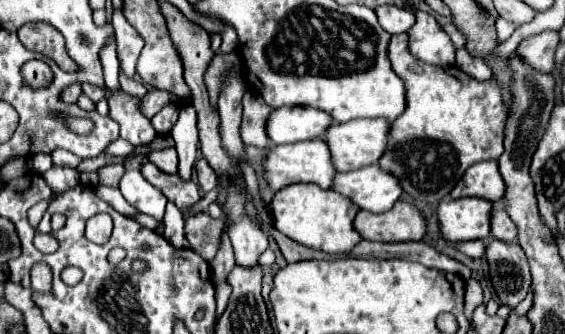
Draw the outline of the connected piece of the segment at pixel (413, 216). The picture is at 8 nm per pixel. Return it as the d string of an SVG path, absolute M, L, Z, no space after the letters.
M399 200L389 212L373 214L361 210L355 218L355 228L365 240L371 242L407 242L423 240L425 236L425 218L409 202Z

